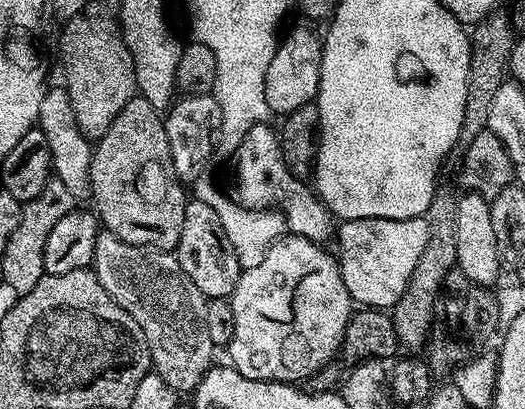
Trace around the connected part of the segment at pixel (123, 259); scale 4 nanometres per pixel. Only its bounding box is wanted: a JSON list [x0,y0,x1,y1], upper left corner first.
[92,230,215,393]

